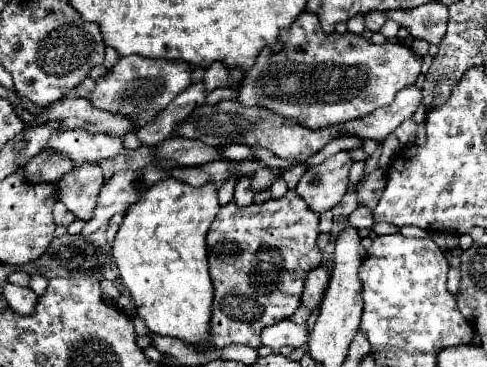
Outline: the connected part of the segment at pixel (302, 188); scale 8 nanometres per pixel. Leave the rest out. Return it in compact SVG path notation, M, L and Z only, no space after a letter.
M349 151L325 159L321 165L311 167L299 181L297 193L305 199L311 211L323 213L335 207L347 191L349 169L353 165Z

